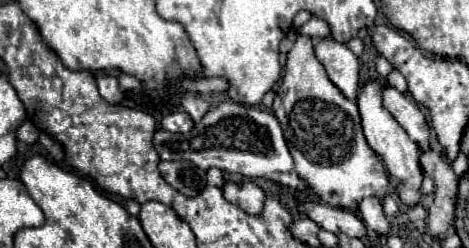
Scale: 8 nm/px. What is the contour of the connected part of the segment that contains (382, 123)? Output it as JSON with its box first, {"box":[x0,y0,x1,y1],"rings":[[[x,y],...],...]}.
{"box":[358,81,424,207],"rings":[[[368,81],[358,93],[358,109],[360,109],[360,117],[362,117],[362,129],[364,129],[368,145],[382,157],[382,161],[384,161],[384,165],[388,169],[390,179],[398,181],[400,201],[404,205],[408,205],[408,207],[416,207],[424,199],[424,195],[420,191],[422,179],[424,179],[424,171],[422,171],[420,159],[418,159],[418,145],[406,135],[406,131],[382,107],[380,91],[382,91],[382,85],[378,81]]]}

